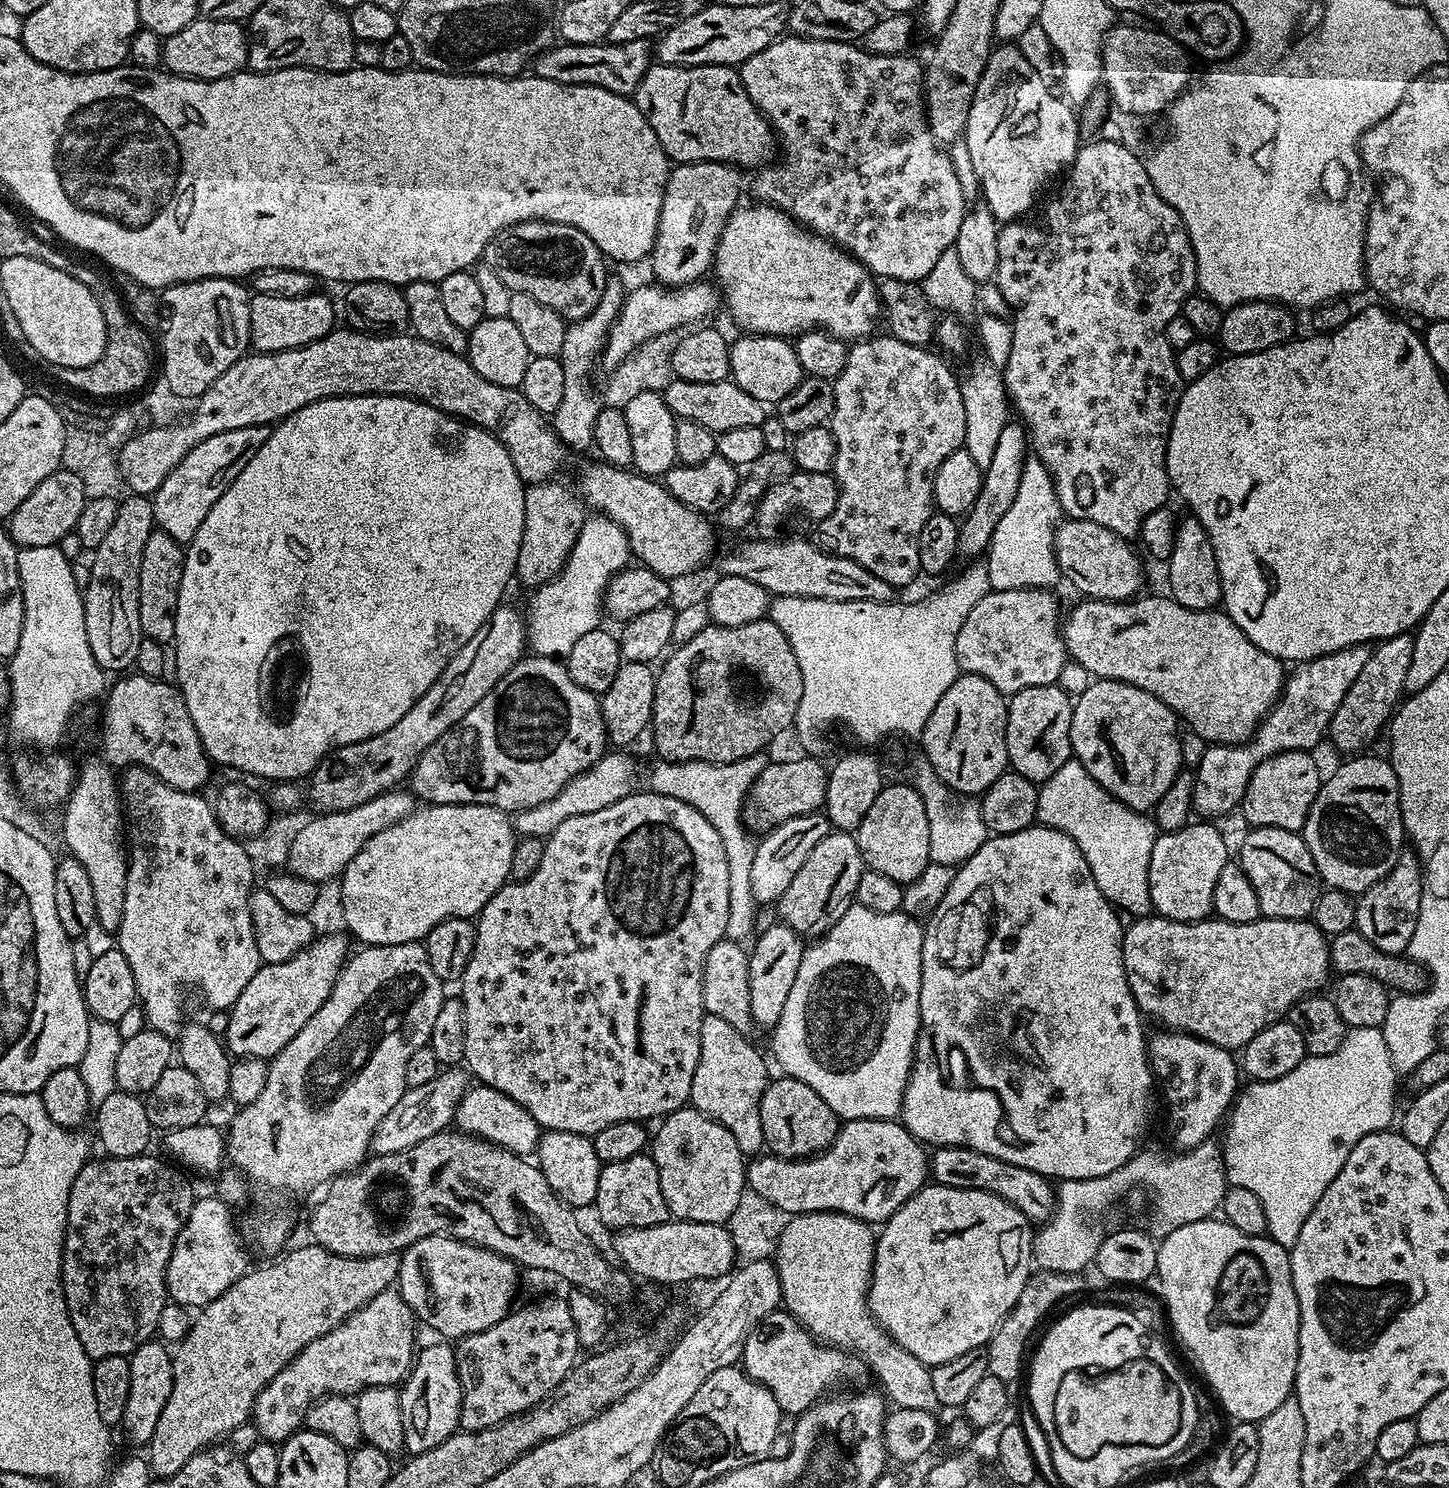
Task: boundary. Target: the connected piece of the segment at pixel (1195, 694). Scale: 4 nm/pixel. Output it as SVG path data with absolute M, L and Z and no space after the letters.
M1141 595L1123 602L1081 599L1081 604L1074 605L1072 613L1062 620L1064 647L1069 657L1076 659L1089 672L1089 677L1121 680L1154 694L1183 723L1185 720L1202 739L1208 740L1204 742L1209 745L1244 743L1255 734L1260 721L1280 697L1286 679L1285 665L1254 646L1227 612L1190 610L1171 595L1163 595Z

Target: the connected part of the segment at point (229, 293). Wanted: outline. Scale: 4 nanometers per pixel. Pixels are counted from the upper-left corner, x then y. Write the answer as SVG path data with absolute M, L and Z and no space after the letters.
M223 276L206 278L194 282L172 284L159 293L160 322L158 333L158 348L164 351L164 368L162 374L170 382L171 389L176 395L189 398L199 398L214 381L222 378L234 362L245 355L252 335L250 334L250 292L243 288L240 280L229 280Z

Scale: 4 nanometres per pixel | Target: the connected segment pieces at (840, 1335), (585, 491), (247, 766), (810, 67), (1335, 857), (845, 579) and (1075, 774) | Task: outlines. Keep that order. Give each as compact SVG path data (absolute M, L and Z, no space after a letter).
M844 1213L793 1215L777 1240L774 1253L783 1307L821 1344L831 1344L860 1357L867 1371L880 1379L883 1395L895 1407L935 1413L941 1405L938 1394L934 1394L932 1368L918 1362L910 1350L902 1350L868 1308L876 1238L871 1223Z
M595 462L580 472L578 492L585 505L597 513L609 516L626 534L633 557L643 567L665 578L688 576L696 572L717 551L716 532L707 515L695 512L678 502L663 483L653 477L642 476L635 470L615 468L613 464Z
M369 394L367 396L331 396L325 400L315 400L313 404L302 406L294 414L290 414L285 420L279 421L269 431L266 442L242 466L242 474L230 482L226 494L210 506L210 514L206 514L206 522L198 526L198 534L186 545L184 554L184 569L182 570L182 586L178 586L178 610L174 618L174 649L176 648L176 660L174 656L174 668L176 664L175 683L180 689L182 698L186 702L186 710L190 710L190 718L194 722L194 730L198 730L200 745L206 750L209 759L215 765L225 764L228 768L237 768L240 772L249 772L252 776L261 776L267 782L300 782L311 777L316 768L323 762L324 757L329 752L350 746L354 742L362 742L366 738L374 738L374 734L382 734L382 730L390 730L430 686L446 670L446 666L478 634L478 630L494 614L494 610L501 607L504 591L508 588L508 583L513 583L516 574L516 563L518 562L518 550L522 546L522 534L526 526L526 498L524 497L525 483L520 479L518 470L514 470L514 462L510 462L510 454L506 446L497 438L495 432L487 432L484 428L478 428L475 424L467 423L457 417L448 415L447 412L438 410L429 404L423 404L421 400L414 400L410 396L377 396Z
M785 34L773 40L770 46L766 46L766 50L746 58L746 62L739 65L738 71L741 86L746 90L748 97L756 103L756 108L764 115L764 119L772 125L782 152L784 148L784 161L781 164L773 163L767 170L755 173L756 181L752 184L755 199L759 203L780 209L796 223L803 224L809 232L825 236L837 248L844 249L855 260L862 261L873 277L922 282L926 274L934 270L938 258L942 258L942 254L946 254L946 250L955 245L959 227L966 213L966 201L962 194L962 185L958 182L958 174L954 174L951 155L936 143L934 134L928 129L928 116L924 112L924 68L921 61L919 64L912 54L874 54L867 52L859 43L846 40L815 40Z
M1356 754L1348 760L1332 777L1325 779L1320 786L1320 793L1314 798L1314 802L1310 806L1310 814L1306 818L1302 829L1302 835L1306 846L1310 850L1310 854L1314 858L1314 866L1318 866L1318 874L1321 881L1328 888L1337 888L1340 892L1349 894L1359 894L1365 892L1370 886L1374 886L1374 882L1384 880L1386 874L1390 874L1390 870L1394 870L1394 866L1398 862L1400 853L1406 848L1406 833L1404 831L1404 823L1402 822L1402 814L1400 813L1400 787L1398 786L1398 778L1392 769L1391 759L1380 756L1368 756L1369 754Z
M760 538L762 540L744 540L733 548L728 548L720 556L720 576L747 578L749 582L758 582L773 597L801 596L802 598L822 598L838 602L878 602L889 603L893 599L894 589L890 582L870 574L866 566L850 562L841 556L821 550L811 539L778 540L779 538Z
M1068 760L1058 774L1039 785L1036 819L1043 827L1057 828L1078 842L1078 850L1082 850L1098 890L1121 913L1129 912L1129 917L1139 918L1153 911L1148 871L1158 829L1145 813L1126 807L1098 786L1079 760Z

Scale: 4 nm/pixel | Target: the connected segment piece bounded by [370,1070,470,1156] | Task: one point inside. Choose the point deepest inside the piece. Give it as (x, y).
(423, 1111)

